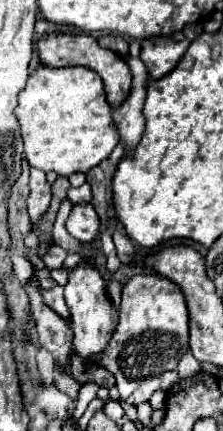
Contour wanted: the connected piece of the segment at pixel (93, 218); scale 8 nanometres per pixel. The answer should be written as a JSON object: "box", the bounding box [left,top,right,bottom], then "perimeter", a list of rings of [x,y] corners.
{"box":[66,203,100,243],"perimeter":[[[76,203],[66,219],[66,229],[82,243],[90,243],[98,237],[100,219],[90,203]]]}

